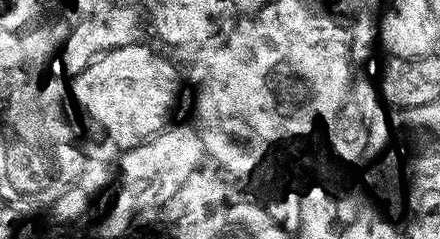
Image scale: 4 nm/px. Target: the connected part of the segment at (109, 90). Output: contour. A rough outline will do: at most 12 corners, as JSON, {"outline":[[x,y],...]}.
{"outline":[[149,44],[79,75],[93,143],[134,149],[173,121],[180,70]]}

